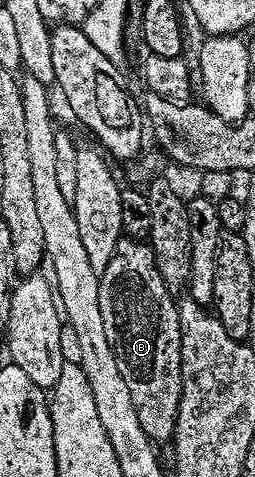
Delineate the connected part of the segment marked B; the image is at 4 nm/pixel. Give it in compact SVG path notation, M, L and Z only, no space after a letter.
M128 236L122 237L117 257L111 260L107 272L101 275L99 308L103 311L103 324L107 324L107 340L111 340L111 348L119 360L119 372L123 372L123 380L127 380L127 388L131 388L131 400L135 400L135 408L139 412L139 424L143 424L143 432L147 432L147 436L157 444L168 443L176 433L177 416L181 403L181 312L178 303L176 301L173 303L172 297L174 298L174 295L157 267L157 254L152 245L135 244L134 239Z

